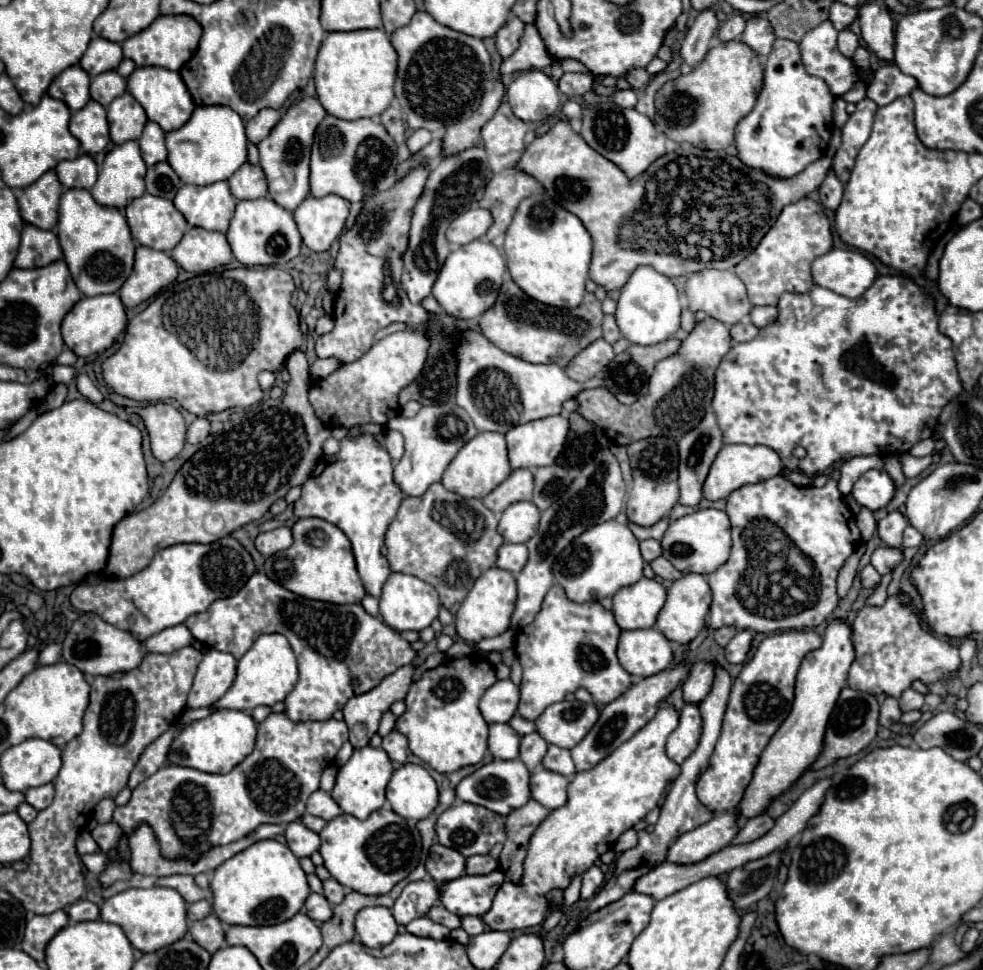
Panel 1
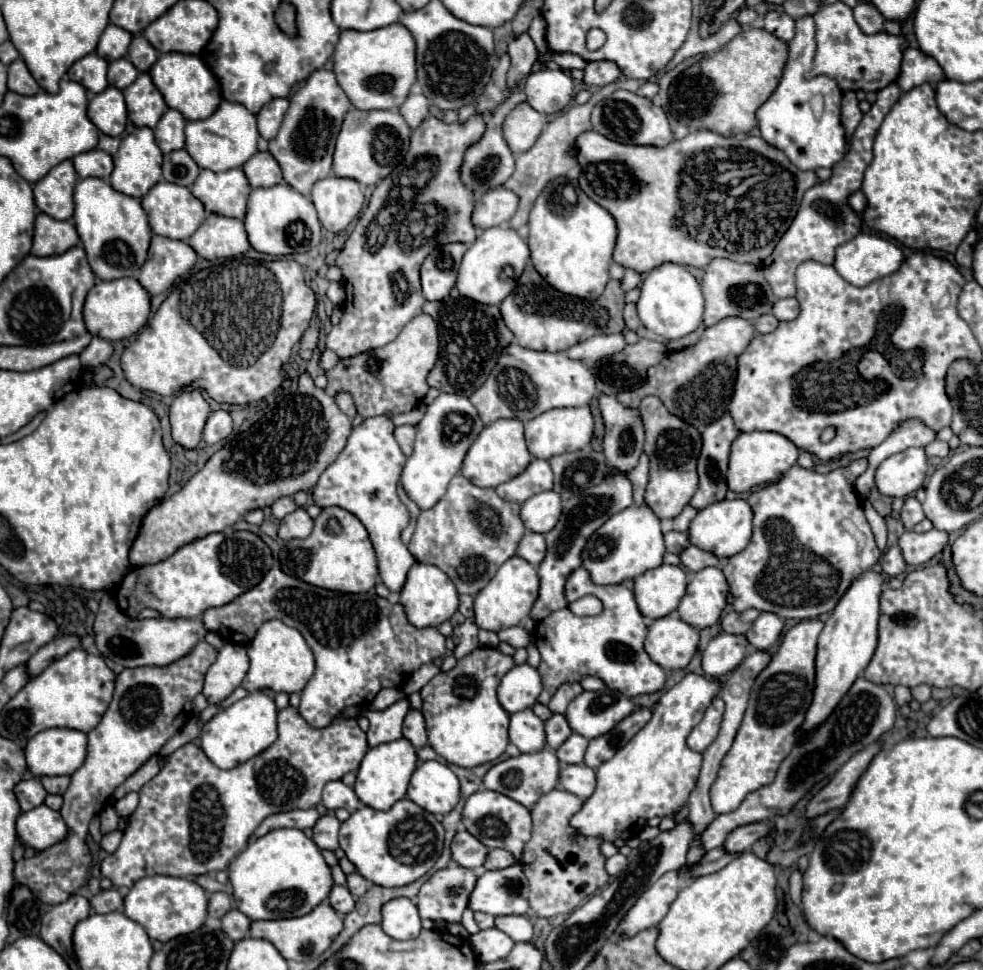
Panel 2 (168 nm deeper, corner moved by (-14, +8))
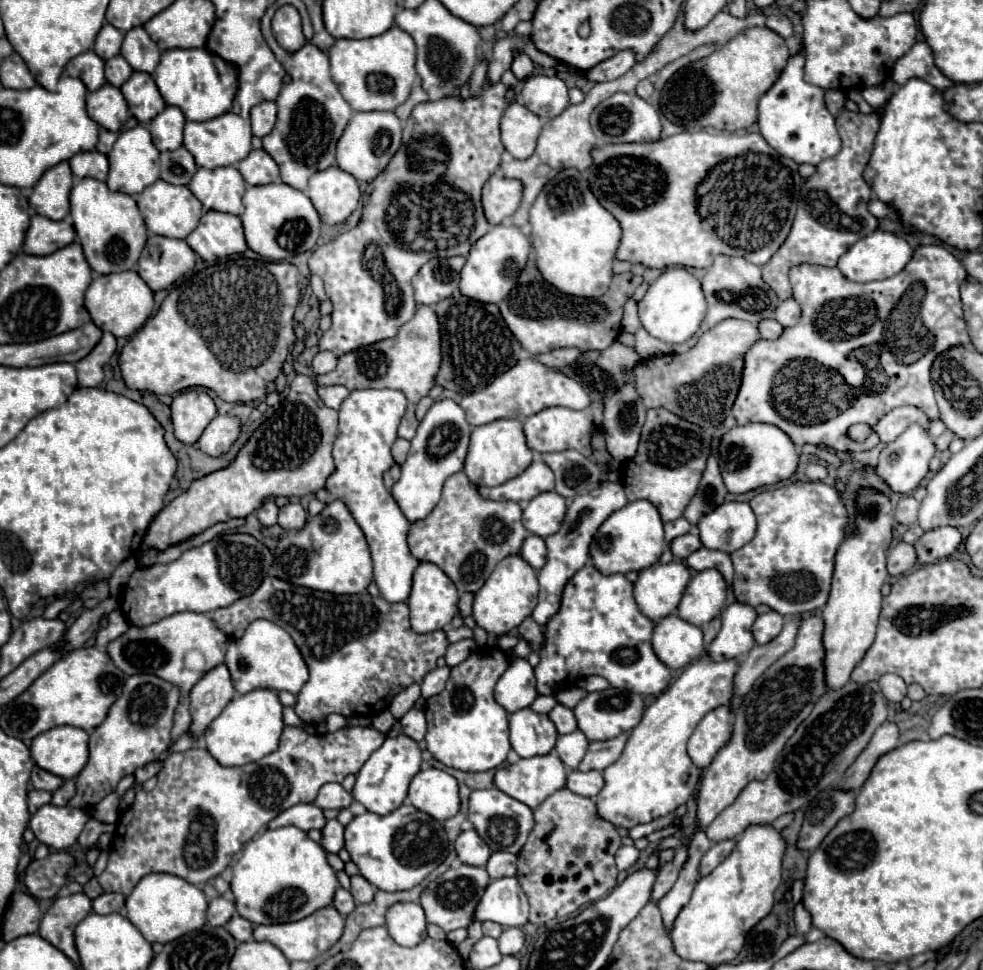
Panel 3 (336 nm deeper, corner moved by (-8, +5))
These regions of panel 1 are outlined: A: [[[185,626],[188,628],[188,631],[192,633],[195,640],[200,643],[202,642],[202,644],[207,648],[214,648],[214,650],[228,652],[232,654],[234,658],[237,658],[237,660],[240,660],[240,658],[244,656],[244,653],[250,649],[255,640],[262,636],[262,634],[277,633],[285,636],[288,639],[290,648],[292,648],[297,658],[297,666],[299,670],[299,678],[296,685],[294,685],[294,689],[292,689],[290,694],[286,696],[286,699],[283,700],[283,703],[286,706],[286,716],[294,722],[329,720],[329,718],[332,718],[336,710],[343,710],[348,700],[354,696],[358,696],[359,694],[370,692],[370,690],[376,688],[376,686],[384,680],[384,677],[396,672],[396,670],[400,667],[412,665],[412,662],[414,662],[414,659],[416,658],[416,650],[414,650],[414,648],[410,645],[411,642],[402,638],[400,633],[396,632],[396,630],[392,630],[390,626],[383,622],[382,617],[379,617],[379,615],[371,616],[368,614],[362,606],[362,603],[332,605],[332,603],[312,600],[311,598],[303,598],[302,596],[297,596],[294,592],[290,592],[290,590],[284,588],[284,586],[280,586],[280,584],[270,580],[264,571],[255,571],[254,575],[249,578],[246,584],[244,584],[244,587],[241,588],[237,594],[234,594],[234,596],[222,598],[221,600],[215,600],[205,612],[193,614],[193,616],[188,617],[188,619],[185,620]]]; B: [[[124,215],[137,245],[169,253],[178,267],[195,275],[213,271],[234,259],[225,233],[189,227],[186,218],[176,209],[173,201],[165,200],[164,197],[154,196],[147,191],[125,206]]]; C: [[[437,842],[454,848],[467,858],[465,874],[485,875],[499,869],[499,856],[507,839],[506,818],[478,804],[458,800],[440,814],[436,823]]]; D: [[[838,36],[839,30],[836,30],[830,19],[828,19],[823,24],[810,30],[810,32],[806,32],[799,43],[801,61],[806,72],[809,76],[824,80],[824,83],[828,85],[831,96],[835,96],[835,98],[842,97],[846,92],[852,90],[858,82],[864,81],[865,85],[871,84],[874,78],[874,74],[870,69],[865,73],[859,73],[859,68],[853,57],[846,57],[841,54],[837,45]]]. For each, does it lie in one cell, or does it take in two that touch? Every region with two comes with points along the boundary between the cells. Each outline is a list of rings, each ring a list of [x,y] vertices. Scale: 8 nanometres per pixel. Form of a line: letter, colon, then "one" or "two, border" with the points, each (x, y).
A: one
B: two, border (189, 227), (176, 245), (168, 252)
C: two, border (467, 859), (470, 855), (484, 854), (491, 856), (497, 862)
D: one

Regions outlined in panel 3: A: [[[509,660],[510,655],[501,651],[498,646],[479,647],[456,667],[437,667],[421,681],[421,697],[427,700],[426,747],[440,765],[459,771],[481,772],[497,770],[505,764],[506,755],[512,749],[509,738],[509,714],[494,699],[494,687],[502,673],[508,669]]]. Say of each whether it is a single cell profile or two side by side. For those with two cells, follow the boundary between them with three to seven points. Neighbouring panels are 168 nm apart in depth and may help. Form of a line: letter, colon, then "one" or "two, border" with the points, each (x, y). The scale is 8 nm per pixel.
A: two, border (451, 668), (444, 687), (440, 692), (427, 700)

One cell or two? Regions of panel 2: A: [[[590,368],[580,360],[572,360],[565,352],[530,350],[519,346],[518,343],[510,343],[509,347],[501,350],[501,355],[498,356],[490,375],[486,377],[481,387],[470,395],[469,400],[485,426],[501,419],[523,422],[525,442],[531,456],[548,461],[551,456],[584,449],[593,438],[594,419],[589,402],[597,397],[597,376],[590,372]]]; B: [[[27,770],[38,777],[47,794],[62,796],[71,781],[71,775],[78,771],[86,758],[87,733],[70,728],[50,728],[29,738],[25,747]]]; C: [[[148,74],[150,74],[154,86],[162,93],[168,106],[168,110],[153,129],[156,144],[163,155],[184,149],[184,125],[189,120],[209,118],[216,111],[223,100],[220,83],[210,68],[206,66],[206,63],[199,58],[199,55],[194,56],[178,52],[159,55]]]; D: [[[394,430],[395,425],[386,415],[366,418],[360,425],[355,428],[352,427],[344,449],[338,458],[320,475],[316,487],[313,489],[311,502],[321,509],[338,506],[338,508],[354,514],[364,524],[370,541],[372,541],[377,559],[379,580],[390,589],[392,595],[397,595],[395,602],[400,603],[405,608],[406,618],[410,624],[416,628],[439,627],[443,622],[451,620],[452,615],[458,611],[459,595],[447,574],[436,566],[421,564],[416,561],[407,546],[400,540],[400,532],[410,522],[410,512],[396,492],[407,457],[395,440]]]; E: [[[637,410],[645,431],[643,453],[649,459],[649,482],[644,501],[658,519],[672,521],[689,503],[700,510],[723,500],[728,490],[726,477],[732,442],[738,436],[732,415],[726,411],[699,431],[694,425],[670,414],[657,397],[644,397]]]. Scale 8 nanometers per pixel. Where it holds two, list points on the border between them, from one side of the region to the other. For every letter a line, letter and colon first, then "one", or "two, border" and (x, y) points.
A: two, border (588, 405), (555, 407), (543, 411), (523, 423)
B: two, border (70, 776), (44, 775), (38, 778)
C: two, border (168, 109), (175, 108), (187, 120)
D: two, border (416, 562), (406, 572), (405, 580), (397, 595)
E: two, border (701, 431), (701, 446), (696, 461), (698, 482), (695, 492), (689, 499), (690, 502)

